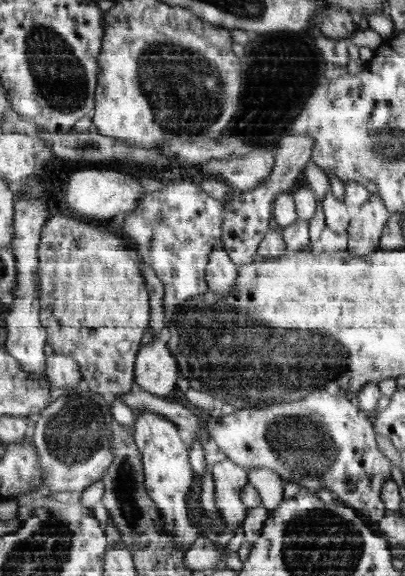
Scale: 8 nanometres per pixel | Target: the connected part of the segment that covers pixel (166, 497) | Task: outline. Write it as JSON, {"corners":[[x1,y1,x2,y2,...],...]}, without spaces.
{"corners":[[136,413,138,415,138,427,136,427,136,443,142,453,144,463,144,475,146,475,146,489,154,503,158,505,162,519,166,523,166,531,174,537,176,549,188,551,194,547,196,539,202,537,202,531,194,527,194,521,190,521,188,515,188,503,186,497,196,481,196,473,190,465,190,445,186,445,180,437,180,427,170,421,164,415,158,413]]}

